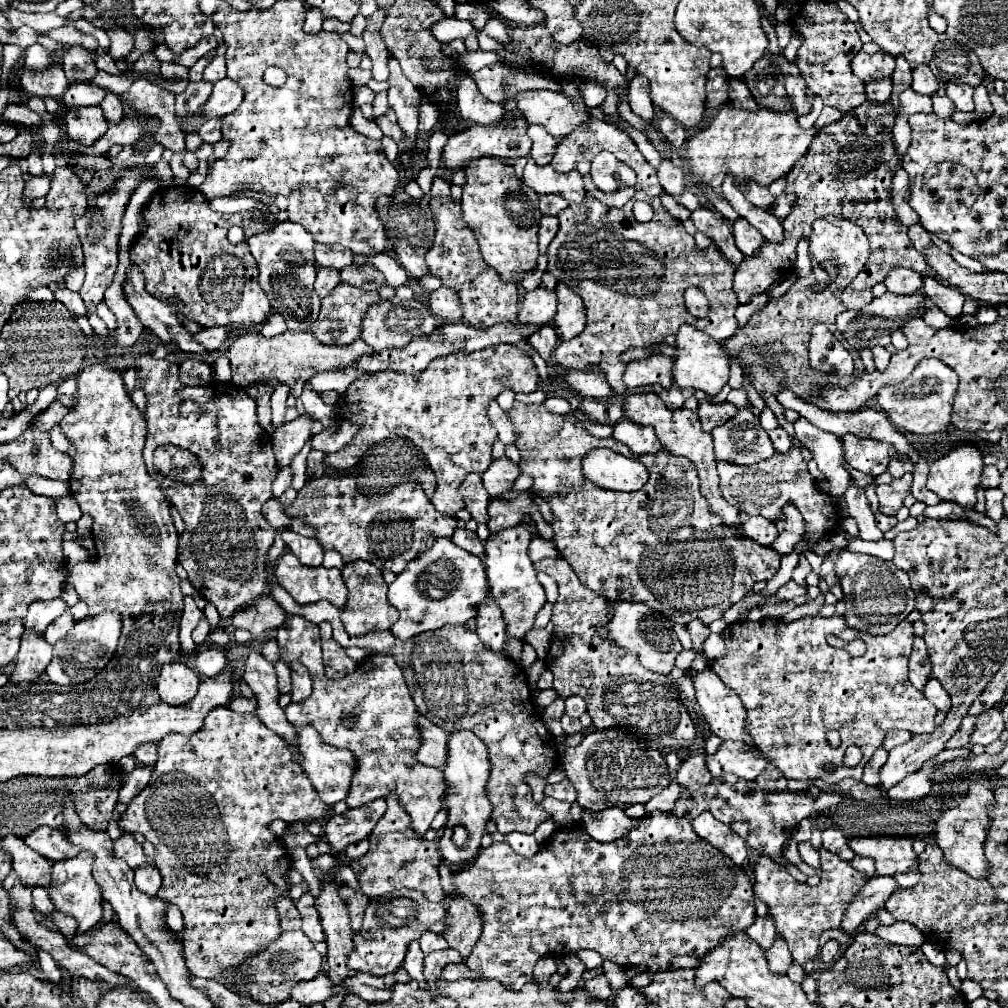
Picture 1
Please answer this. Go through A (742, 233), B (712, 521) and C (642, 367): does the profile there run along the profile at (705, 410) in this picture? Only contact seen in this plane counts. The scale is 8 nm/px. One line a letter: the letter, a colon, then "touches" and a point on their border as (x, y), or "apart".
A: apart
B: apart
C: apart

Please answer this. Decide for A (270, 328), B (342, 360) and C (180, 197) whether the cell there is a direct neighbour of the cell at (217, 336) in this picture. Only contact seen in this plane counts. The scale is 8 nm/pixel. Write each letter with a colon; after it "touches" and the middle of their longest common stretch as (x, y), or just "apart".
A: apart
B: touches (226, 343)
C: touches (220, 326)

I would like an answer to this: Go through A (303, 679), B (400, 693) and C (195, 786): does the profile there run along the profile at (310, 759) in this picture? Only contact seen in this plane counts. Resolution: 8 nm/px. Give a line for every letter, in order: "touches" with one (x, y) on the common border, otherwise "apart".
A: apart
B: touches (336, 747)
C: touches (306, 776)

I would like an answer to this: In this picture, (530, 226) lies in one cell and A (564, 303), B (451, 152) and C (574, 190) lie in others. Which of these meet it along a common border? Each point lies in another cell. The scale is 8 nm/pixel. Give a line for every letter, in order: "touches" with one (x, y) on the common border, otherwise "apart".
A: apart
B: touches (488, 155)
C: touches (530, 187)

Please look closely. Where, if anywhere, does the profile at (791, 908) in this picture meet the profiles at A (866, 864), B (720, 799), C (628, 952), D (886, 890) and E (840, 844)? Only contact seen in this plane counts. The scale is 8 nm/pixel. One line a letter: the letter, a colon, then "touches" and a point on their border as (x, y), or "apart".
A: touches (858, 870)
B: touches (767, 856)
C: touches (751, 886)
D: touches (852, 901)
E: touches (835, 853)

